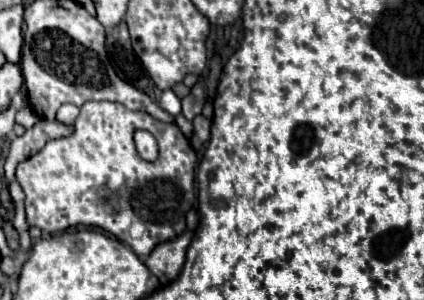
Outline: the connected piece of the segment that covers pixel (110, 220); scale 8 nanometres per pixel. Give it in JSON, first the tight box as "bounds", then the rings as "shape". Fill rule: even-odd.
{"bounds":[16,102,196,256],"shape":[[[86,102],[82,108],[80,108],[80,116],[76,118],[76,124],[74,124],[74,134],[68,136],[68,138],[60,138],[60,140],[50,140],[36,156],[28,158],[26,162],[22,162],[16,170],[16,178],[20,182],[20,186],[24,188],[26,192],[26,214],[28,214],[28,222],[32,226],[38,226],[42,228],[42,232],[46,234],[52,234],[52,232],[62,232],[70,226],[94,226],[94,228],[102,228],[106,232],[110,232],[112,236],[116,236],[120,242],[124,242],[126,246],[130,246],[138,256],[148,256],[154,246],[158,246],[158,242],[168,242],[170,238],[176,238],[178,234],[182,234],[186,230],[186,212],[192,208],[194,204],[194,168],[196,168],[196,154],[188,142],[188,138],[174,126],[174,124],[166,124],[166,122],[160,122],[156,118],[152,118],[150,114],[146,112],[132,112],[128,110],[126,106],[122,104],[114,104],[114,102]],[[142,128],[142,130],[148,130],[150,134],[154,134],[154,138],[158,140],[158,146],[160,146],[160,156],[156,162],[146,162],[140,158],[140,154],[136,152],[136,144],[134,144],[134,132]]]}

